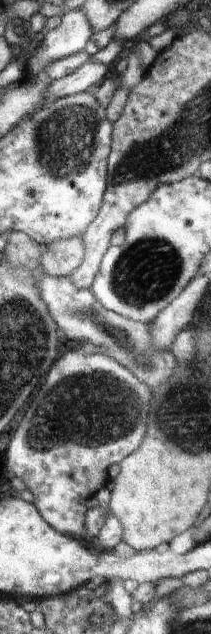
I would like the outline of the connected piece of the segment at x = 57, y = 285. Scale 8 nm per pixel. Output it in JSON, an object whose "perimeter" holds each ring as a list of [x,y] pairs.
{"perimeter":[[[42,272],[40,276],[36,276],[36,280],[40,298],[46,304],[54,324],[58,324],[61,338],[68,336],[72,340],[92,342],[94,346],[102,348],[102,353],[106,356],[114,358],[120,366],[134,372],[136,378],[146,382],[150,388],[160,386],[160,374],[170,374],[170,368],[176,368],[176,360],[170,350],[154,350],[150,346],[148,338],[152,336],[152,324],[134,322],[131,318],[106,310],[94,298],[90,289],[78,290],[69,276],[55,277]]]}

